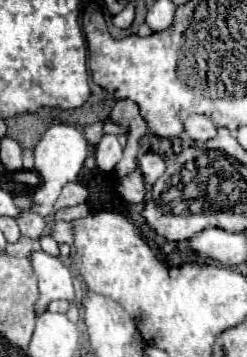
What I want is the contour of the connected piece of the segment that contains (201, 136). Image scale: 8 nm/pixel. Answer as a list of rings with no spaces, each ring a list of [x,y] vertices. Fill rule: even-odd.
[[[188,115],[184,119],[184,131],[190,139],[198,143],[206,143],[216,133],[216,125],[206,115]]]

